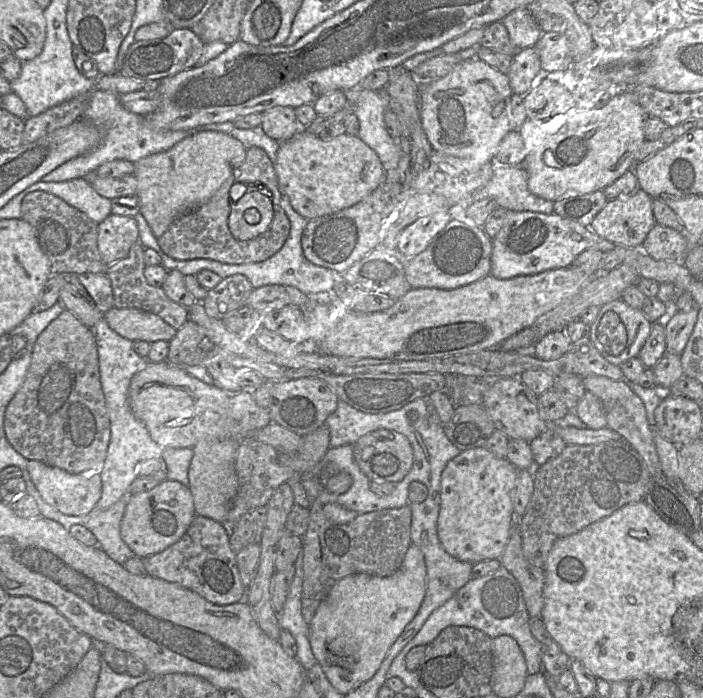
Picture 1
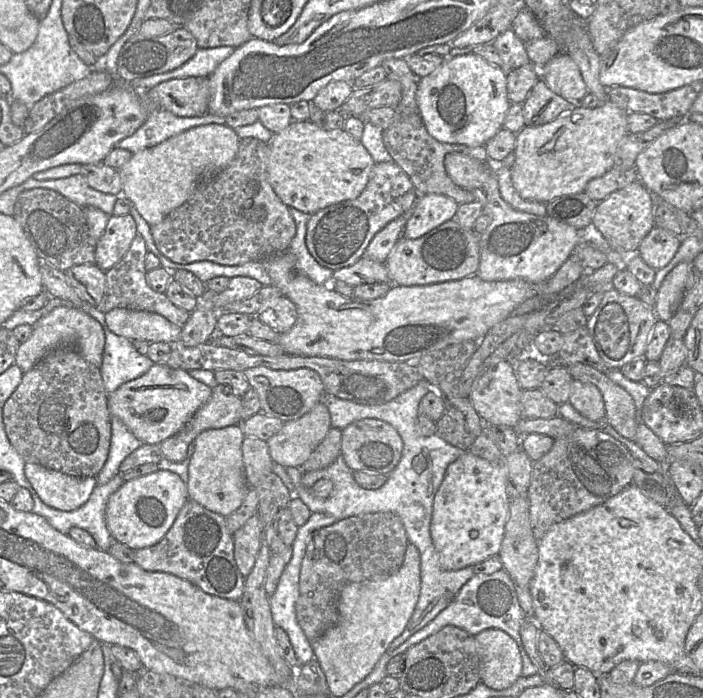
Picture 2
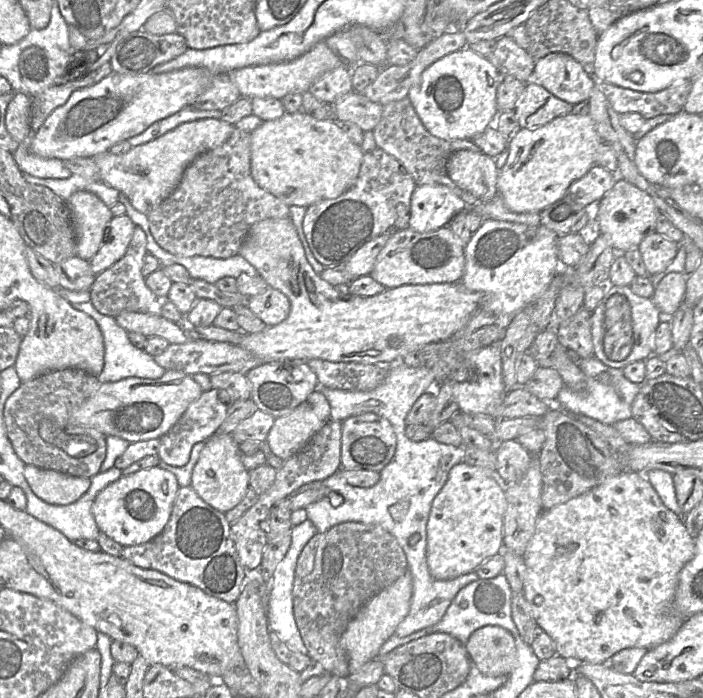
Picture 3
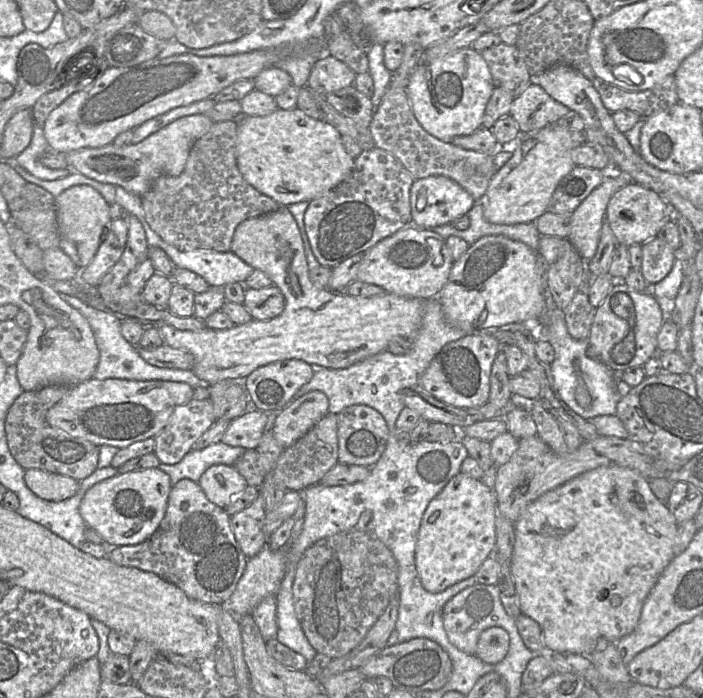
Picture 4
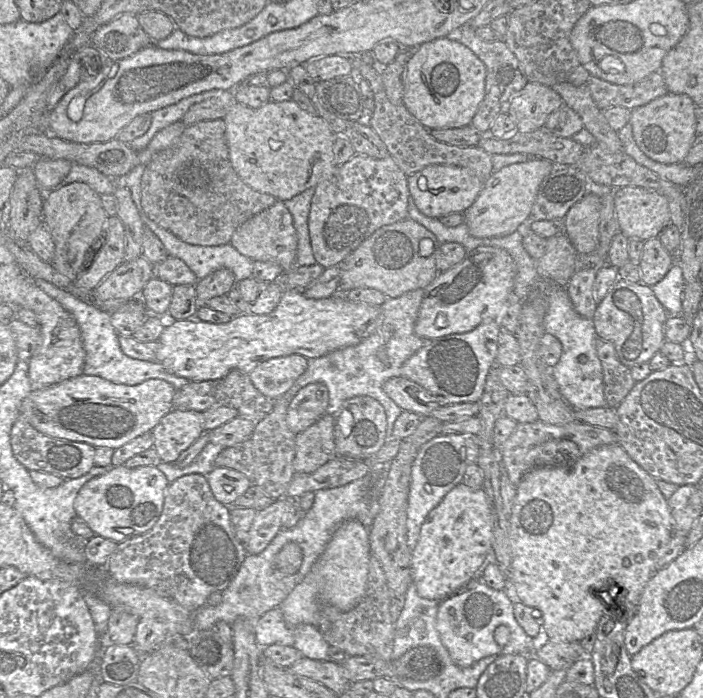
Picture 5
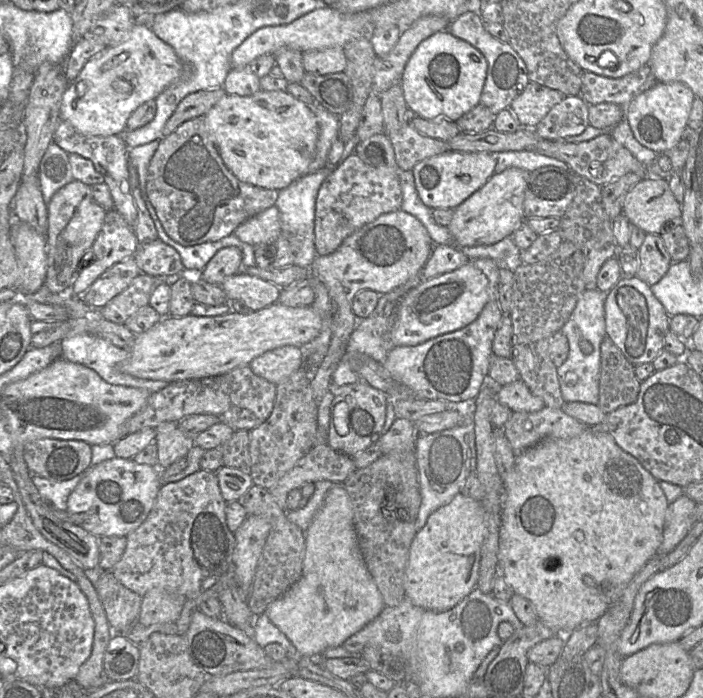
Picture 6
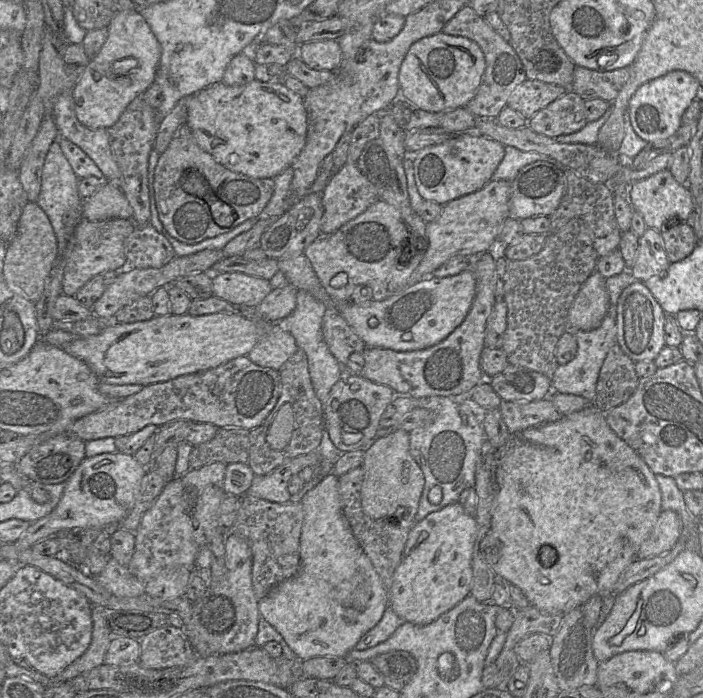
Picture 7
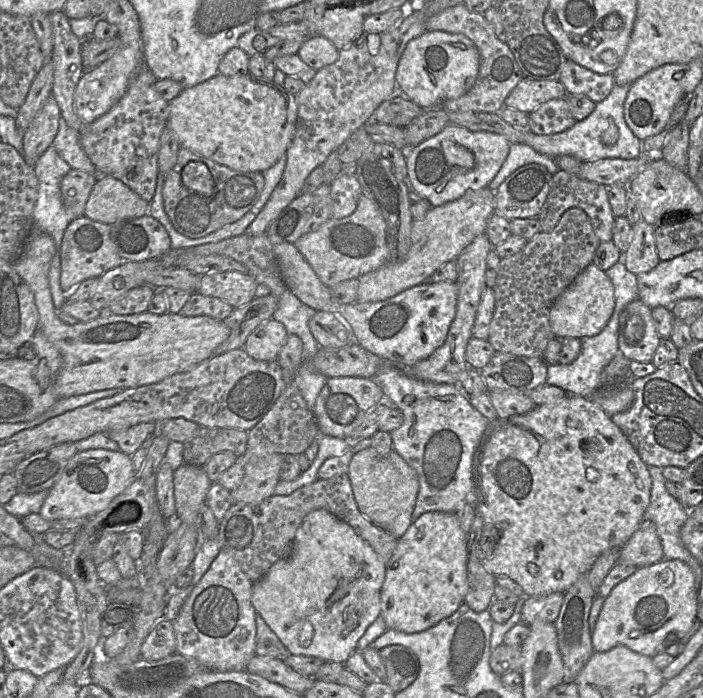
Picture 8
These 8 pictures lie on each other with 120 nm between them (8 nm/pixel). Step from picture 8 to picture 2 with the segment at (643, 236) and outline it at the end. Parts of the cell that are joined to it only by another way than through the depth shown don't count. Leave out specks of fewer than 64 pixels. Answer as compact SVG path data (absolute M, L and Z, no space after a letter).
M654 226L642 239L638 255L654 270L664 268L674 257L681 238L671 231Z

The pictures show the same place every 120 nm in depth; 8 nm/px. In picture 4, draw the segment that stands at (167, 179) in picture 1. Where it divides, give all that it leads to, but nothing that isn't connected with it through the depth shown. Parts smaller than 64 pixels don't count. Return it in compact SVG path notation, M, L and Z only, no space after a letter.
M204 114L175 120L138 144L116 146L113 143L99 148L81 148L65 154L68 168L101 183L120 186L142 197L152 182L161 175L178 176L186 165L194 143L205 135L213 121Z

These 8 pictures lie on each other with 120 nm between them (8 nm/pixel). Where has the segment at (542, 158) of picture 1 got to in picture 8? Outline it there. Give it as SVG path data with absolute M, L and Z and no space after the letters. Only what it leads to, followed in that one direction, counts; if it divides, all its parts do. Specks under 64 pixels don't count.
M489 187L468 190L460 199L433 207L422 220L414 220L411 229L411 247L402 261L387 262L380 268L360 276L358 301L361 303L387 300L406 289L429 281L431 275L445 263L456 260L462 251L480 234L486 233L490 216L496 212L495 192Z

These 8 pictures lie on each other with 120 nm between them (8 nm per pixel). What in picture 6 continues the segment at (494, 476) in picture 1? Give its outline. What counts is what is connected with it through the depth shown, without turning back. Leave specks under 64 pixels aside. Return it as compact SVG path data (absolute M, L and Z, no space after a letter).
M458 493L453 500L437 509L433 512L427 519L424 527L417 531L415 537L411 543L408 555L408 561L405 568L405 579L404 579L404 589L406 598L408 598L415 606L424 609L425 611L434 611L434 612L444 612L452 609L460 601L462 601L467 595L469 595L477 585L479 568L481 561L481 548L484 542L485 537L485 511L481 502L473 500L472 498L466 497L461 493Z

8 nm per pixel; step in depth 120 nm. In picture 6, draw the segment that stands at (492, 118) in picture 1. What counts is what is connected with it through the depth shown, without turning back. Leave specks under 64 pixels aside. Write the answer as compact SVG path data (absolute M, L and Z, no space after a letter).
M437 32L419 44L405 66L401 86L407 106L412 115L427 120L456 122L480 103L487 69L487 60L477 48L448 32Z

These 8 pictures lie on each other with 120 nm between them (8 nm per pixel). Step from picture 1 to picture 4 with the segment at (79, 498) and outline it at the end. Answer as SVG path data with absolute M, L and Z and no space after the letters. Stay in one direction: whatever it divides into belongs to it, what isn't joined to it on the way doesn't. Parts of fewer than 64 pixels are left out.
M41 469L25 470L24 481L38 497L59 502L72 497L79 489L80 481Z

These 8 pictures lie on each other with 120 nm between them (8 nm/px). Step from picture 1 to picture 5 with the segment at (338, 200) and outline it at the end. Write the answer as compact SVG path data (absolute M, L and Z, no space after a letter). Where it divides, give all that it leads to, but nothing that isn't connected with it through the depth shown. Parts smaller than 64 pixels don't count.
M270 100L259 108L251 108L238 102L223 120L230 162L237 175L255 191L270 194L278 201L290 200L301 192L316 187L336 168L333 147L337 135L323 118L307 113L293 100Z

